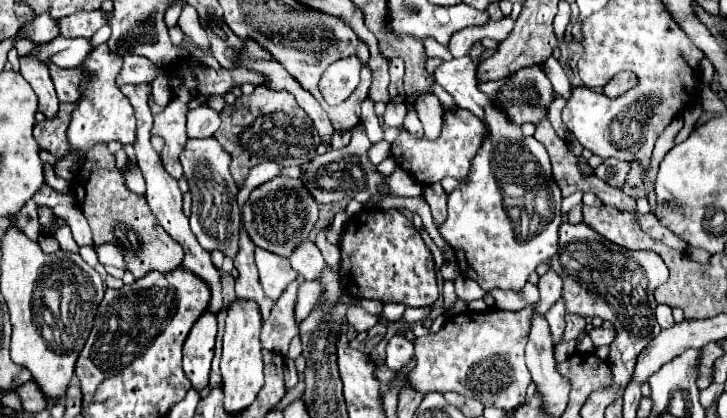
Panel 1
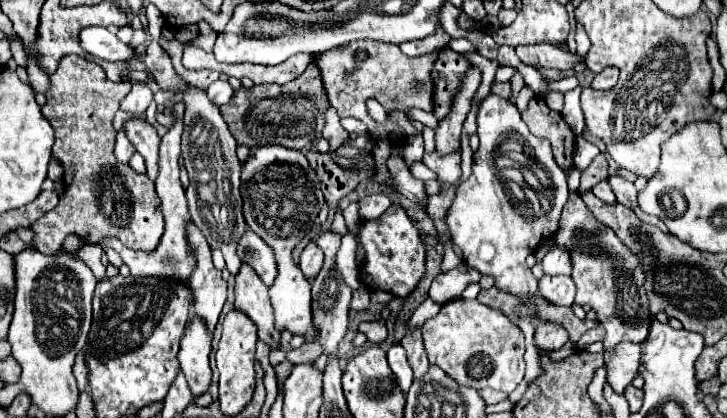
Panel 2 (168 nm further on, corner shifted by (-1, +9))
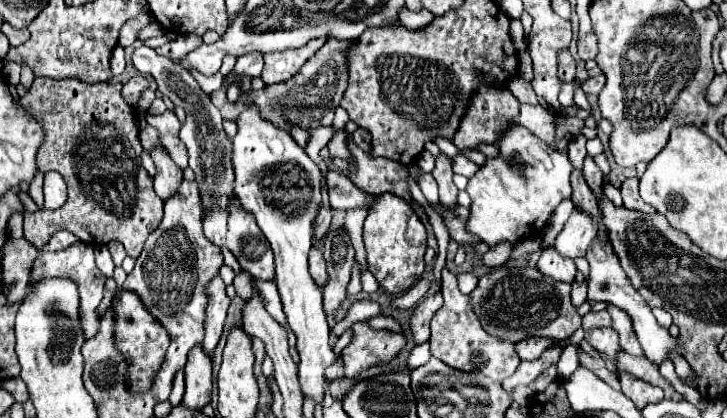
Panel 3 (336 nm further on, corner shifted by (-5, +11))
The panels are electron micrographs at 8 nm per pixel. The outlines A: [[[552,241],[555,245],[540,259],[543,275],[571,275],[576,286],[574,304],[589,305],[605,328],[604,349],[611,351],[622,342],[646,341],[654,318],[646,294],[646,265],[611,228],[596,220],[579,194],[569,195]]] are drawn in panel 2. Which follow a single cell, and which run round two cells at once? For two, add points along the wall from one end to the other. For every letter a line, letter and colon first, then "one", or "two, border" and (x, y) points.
A: two, border (555, 245), (560, 245), (569, 256), (571, 274)

